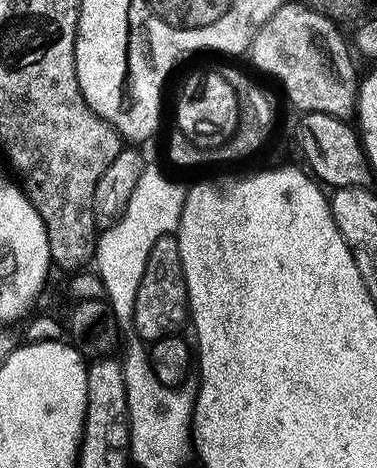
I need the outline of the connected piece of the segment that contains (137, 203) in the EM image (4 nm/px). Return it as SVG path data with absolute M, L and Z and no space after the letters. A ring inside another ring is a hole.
M152 163L147 164L142 175L138 177L137 186L130 195L126 213L115 225L107 226L96 241L93 266L96 265L98 277L110 304L117 328L121 331L133 330L134 299L137 297L138 285L142 272L145 271L146 259L158 238L169 236L179 230L181 211L185 205L187 186L176 185Z

